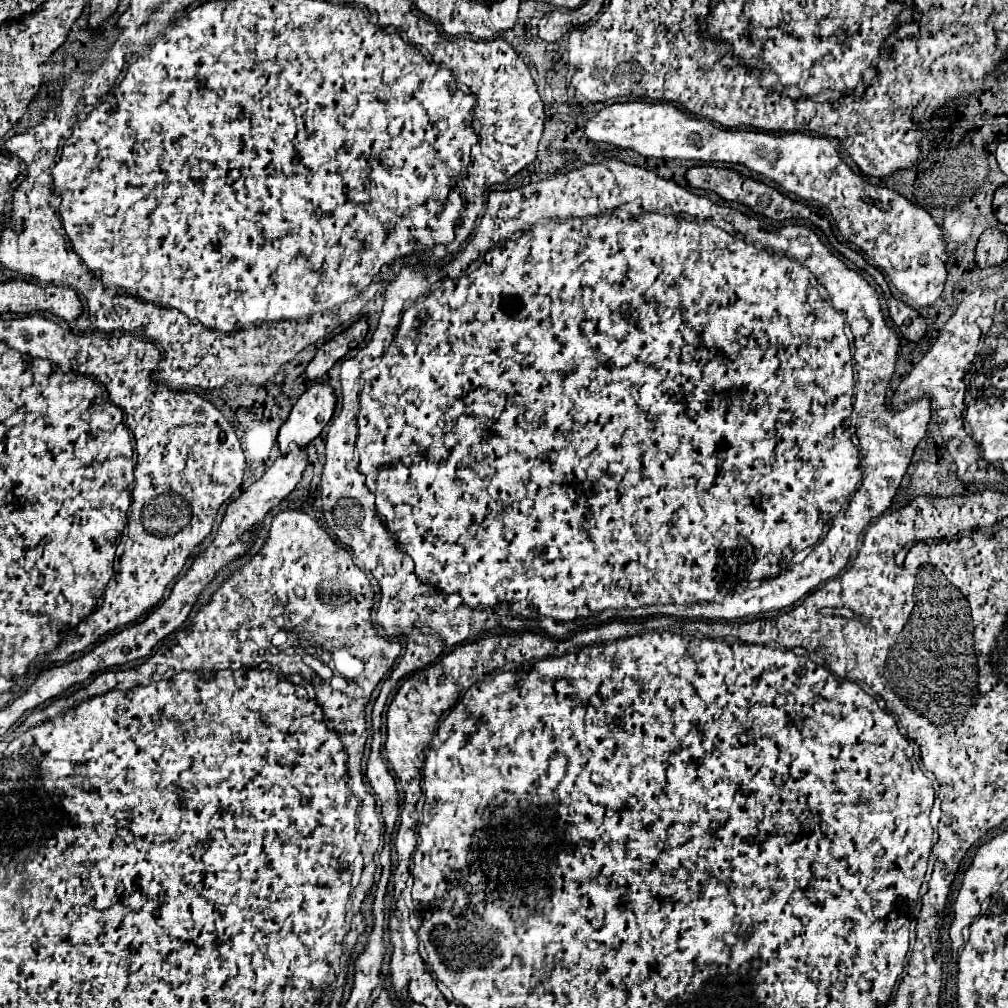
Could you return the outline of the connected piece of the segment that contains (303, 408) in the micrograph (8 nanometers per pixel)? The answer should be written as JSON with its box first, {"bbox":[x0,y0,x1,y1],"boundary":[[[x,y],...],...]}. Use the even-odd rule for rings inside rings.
{"bbox":[278,385,336,453],"boundary":[[[312,385],[308,391],[300,395],[296,405],[292,407],[288,419],[280,427],[278,445],[280,453],[290,453],[290,445],[306,447],[312,439],[316,439],[326,423],[330,421],[336,405],[336,395],[330,385]]]}

